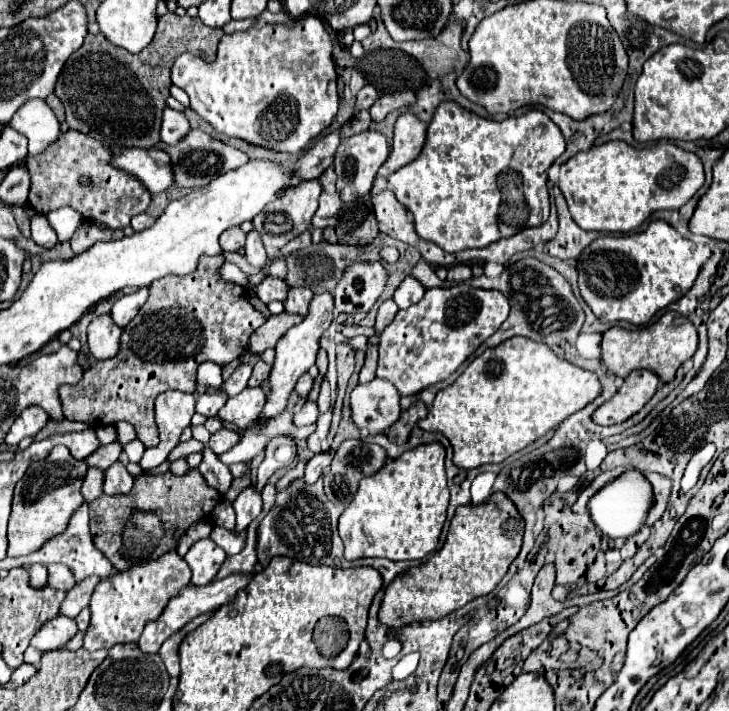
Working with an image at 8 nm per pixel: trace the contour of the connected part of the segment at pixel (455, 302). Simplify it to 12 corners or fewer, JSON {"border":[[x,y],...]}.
{"border":[[431,288],[381,332],[377,378],[413,396],[509,316],[497,290]]}

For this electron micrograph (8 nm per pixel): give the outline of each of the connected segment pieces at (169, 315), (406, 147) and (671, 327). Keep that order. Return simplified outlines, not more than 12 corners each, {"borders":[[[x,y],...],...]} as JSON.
{"borders":[[[223,256],[165,276],[121,350],[61,388],[67,420],[159,444],[161,392],[195,392],[267,320]],[[415,114],[397,118],[393,152],[385,162],[399,170],[421,154],[427,124]],[[665,312],[639,328],[603,332],[601,362],[627,378],[663,382],[697,350],[689,318]]]}

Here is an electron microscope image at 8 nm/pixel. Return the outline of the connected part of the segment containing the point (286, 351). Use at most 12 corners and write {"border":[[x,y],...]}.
{"border":[[333,296],[313,298],[305,320],[277,342],[271,392],[255,424],[281,414],[319,352]]}

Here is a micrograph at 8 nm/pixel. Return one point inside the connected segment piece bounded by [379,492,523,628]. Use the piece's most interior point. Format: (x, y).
(483, 540)

